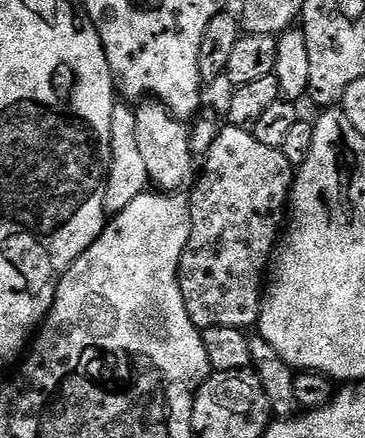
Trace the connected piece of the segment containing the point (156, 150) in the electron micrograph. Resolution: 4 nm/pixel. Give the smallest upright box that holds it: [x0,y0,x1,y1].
[134,103,196,194]

